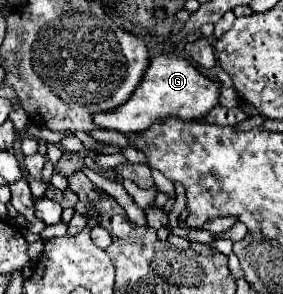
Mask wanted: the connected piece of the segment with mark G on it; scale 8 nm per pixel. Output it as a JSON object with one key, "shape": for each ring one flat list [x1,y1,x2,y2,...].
{"shape":[[161,53,149,59,149,69,143,73,141,83,131,93,129,101,119,105,117,109,109,113,97,113,93,115,93,121,101,129,119,131,119,133,143,133,153,123,177,117,183,121,191,121,197,117,207,115,217,103,219,103,219,89,221,85,201,75,189,61,183,57,177,57,173,53]]}

